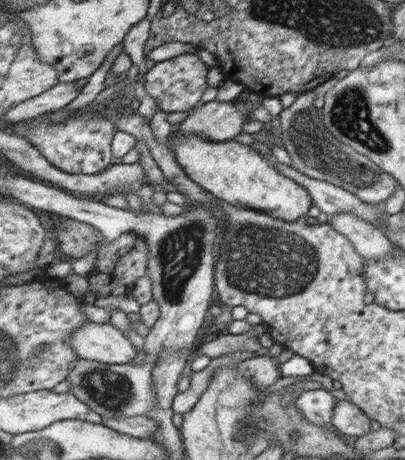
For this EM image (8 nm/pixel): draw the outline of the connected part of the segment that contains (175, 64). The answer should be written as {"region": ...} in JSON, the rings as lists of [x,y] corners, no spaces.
{"region":[[[195,54],[177,55],[166,61],[155,63],[151,69],[145,73],[143,87],[145,93],[150,95],[159,110],[166,113],[172,111],[189,111],[200,100],[205,88],[208,86],[206,75],[209,68],[205,66]]]}

